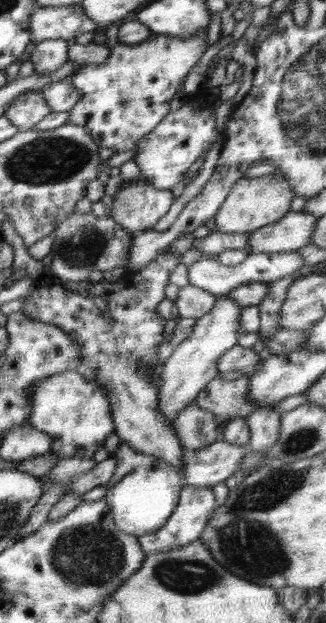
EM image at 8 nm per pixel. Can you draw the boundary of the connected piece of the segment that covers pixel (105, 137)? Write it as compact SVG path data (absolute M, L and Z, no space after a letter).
M207 29L180 39L153 33L138 45L117 43L103 63L88 64L72 72L68 81L80 91L80 100L69 110L68 122L88 129L94 143L121 153L134 148L138 140L170 112L170 102L192 67L208 49Z

